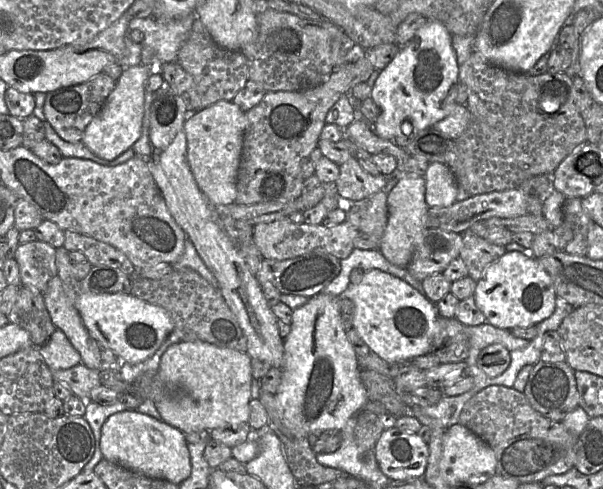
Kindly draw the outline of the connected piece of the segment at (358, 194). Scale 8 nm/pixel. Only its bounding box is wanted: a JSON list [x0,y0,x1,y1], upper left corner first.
[335,157,391,204]

